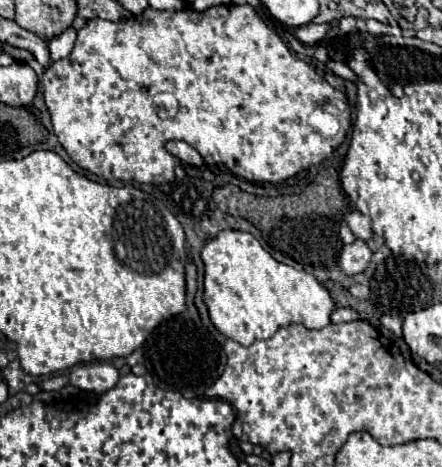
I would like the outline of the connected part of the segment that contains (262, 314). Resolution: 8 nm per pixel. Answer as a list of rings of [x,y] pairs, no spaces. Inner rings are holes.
[[[224,230],[224,234],[218,234],[204,246],[202,260],[206,266],[204,302],[208,306],[214,326],[226,338],[232,338],[242,346],[250,346],[256,340],[270,338],[272,332],[288,328],[290,324],[302,324],[308,330],[322,330],[330,324],[330,316],[336,310],[336,302],[332,300],[330,292],[312,274],[276,262],[252,234],[240,230]]]

